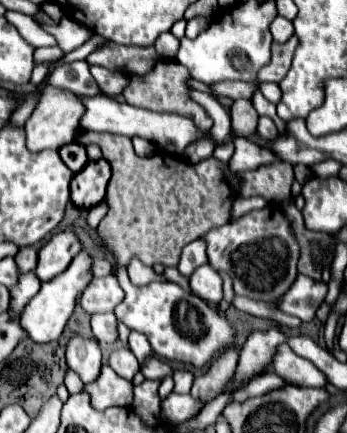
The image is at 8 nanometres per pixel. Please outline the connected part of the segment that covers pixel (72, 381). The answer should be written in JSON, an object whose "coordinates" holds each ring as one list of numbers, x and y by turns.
{"coordinates":[[68,370,68,374,66,374,66,380,64,380,64,384,66,384,66,388,68,388,68,392,70,394,76,394,76,392,82,392,82,380,78,378,78,374,74,374,72,370]]}

